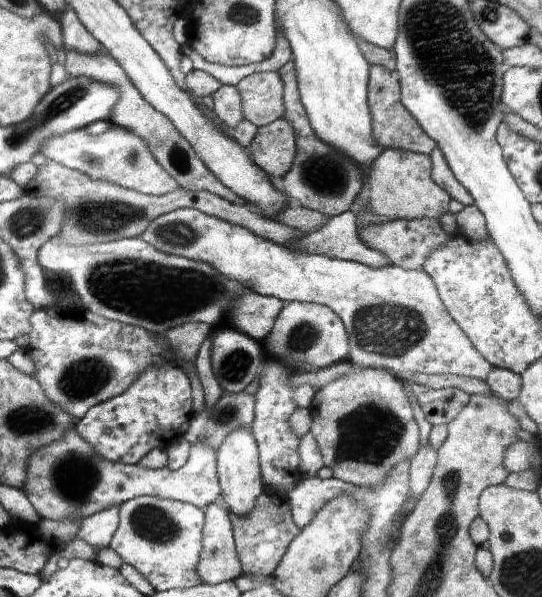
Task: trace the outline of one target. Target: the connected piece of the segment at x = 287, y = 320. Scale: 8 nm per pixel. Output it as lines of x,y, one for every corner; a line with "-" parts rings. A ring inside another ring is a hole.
283,302
281,312
263,345
264,350
278,356
299,373
321,369
331,372
346,363
350,351
342,320
329,307
312,302

